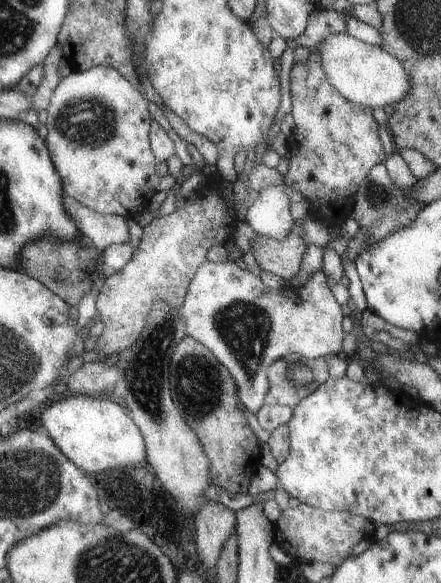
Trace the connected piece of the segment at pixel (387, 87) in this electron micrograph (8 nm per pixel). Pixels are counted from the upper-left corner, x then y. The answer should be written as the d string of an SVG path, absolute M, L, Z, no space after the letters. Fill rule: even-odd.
M348 32L329 34L319 45L310 48L312 54L318 54L322 60L327 78L338 91L349 100L366 107L383 108L402 102L414 89L410 71L395 56L384 51L383 47L364 43Z

